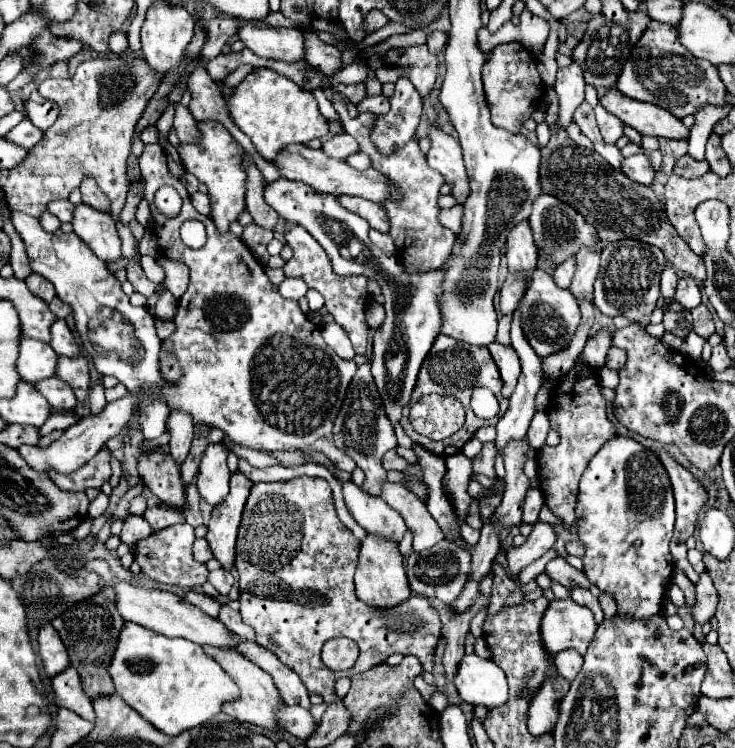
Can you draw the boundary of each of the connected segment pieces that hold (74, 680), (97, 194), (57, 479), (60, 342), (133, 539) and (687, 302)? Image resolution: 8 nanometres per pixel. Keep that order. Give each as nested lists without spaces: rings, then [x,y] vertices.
[[[70,666],[62,674],[54,676],[52,678],[52,688],[54,688],[54,694],[56,694],[56,704],[58,706],[68,708],[68,710],[76,712],[78,716],[82,716],[84,720],[94,722],[92,700],[84,694],[76,668]]]
[[[84,180],[84,184],[80,186],[82,192],[82,202],[100,210],[100,212],[108,212],[108,198],[100,192],[100,188],[96,188],[94,180]]]
[[[102,448],[84,468],[76,470],[72,476],[54,476],[54,484],[64,490],[86,490],[100,488],[110,478],[110,450]]]
[[[56,320],[56,324],[52,324],[52,342],[50,342],[50,346],[60,356],[72,356],[72,358],[80,356],[80,346],[78,346],[74,334],[70,332],[70,328],[66,326],[64,320]]]
[[[126,516],[124,518],[124,528],[122,528],[122,542],[124,544],[136,544],[138,540],[142,540],[142,538],[146,538],[146,536],[150,536],[150,534],[154,534],[154,530],[150,528],[150,524],[142,518],[142,516]]]
[[[680,278],[676,286],[676,294],[666,300],[666,306],[680,304],[686,310],[692,310],[700,304],[700,284],[694,278]]]

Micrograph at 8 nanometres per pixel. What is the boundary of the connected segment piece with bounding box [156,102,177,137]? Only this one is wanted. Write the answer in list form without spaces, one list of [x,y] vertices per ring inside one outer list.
[[[170,102],[168,108],[156,123],[156,128],[158,129],[158,132],[165,137],[168,137],[173,125],[173,118],[175,114],[174,108],[176,104],[177,102]]]

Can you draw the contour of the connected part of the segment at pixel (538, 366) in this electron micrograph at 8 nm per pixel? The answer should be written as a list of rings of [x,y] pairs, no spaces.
[[[516,308],[514,310],[514,320],[512,320],[512,330],[510,330],[510,336],[512,336],[512,348],[516,350],[518,358],[520,358],[520,364],[522,364],[522,374],[518,378],[518,384],[516,384],[516,390],[512,394],[512,400],[510,400],[510,406],[508,406],[508,412],[500,418],[500,422],[496,424],[496,432],[498,432],[498,438],[496,438],[496,448],[498,452],[502,452],[504,444],[508,440],[514,440],[514,438],[522,438],[526,432],[528,432],[528,426],[530,426],[530,420],[532,416],[536,414],[536,404],[534,404],[534,398],[536,398],[536,392],[540,390],[540,382],[542,382],[542,358],[530,348],[528,340],[526,340],[526,334],[520,326],[520,310]]]

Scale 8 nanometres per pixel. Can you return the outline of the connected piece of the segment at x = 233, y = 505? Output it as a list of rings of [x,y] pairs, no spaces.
[[[240,472],[230,478],[228,496],[214,506],[212,518],[208,522],[208,544],[214,552],[214,558],[222,562],[224,570],[232,570],[234,566],[234,548],[236,548],[236,532],[242,516],[242,508],[250,494],[252,482]]]

